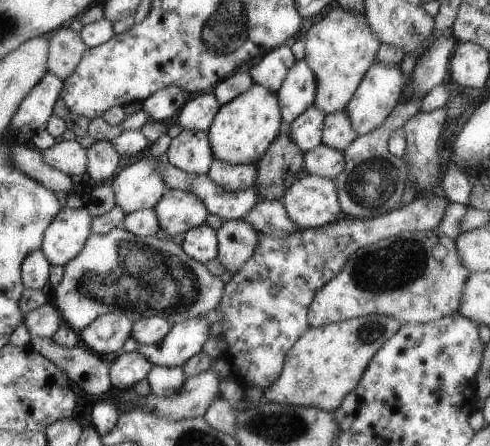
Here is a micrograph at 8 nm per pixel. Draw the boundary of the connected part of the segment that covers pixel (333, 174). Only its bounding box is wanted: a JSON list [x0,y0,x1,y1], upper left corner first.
[304,143,344,179]

